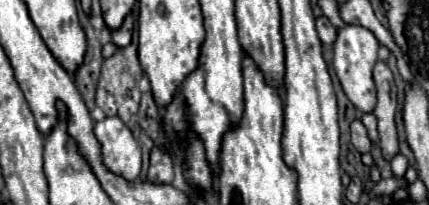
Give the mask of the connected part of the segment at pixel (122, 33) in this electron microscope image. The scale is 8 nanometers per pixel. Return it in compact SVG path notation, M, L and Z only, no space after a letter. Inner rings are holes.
M128 16L124 22L122 22L122 26L118 28L118 30L110 30L110 38L112 38L112 42L116 44L116 46L128 46L130 44L130 38L132 38L132 16Z

